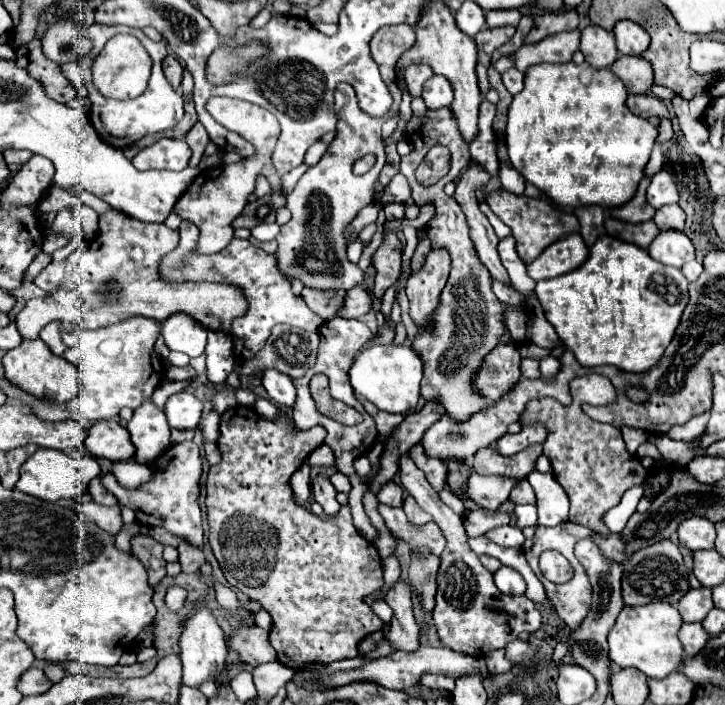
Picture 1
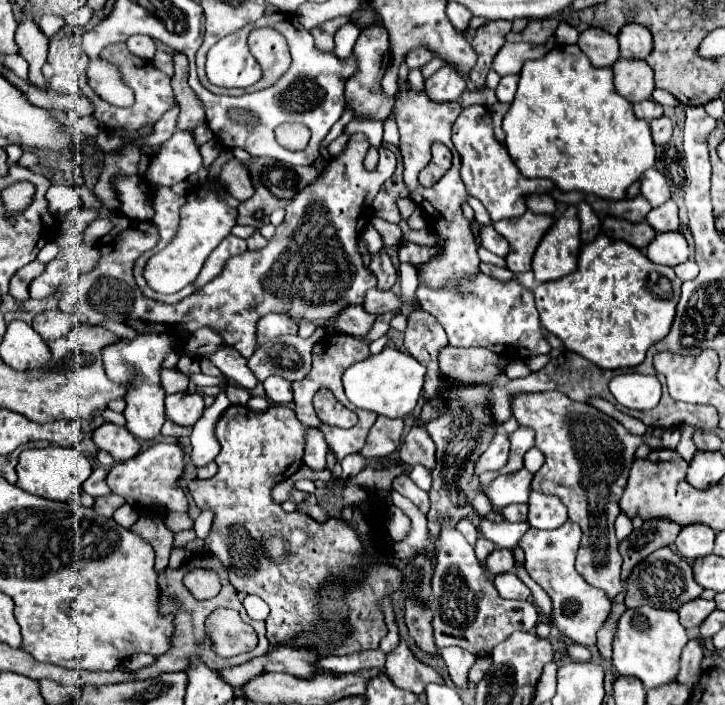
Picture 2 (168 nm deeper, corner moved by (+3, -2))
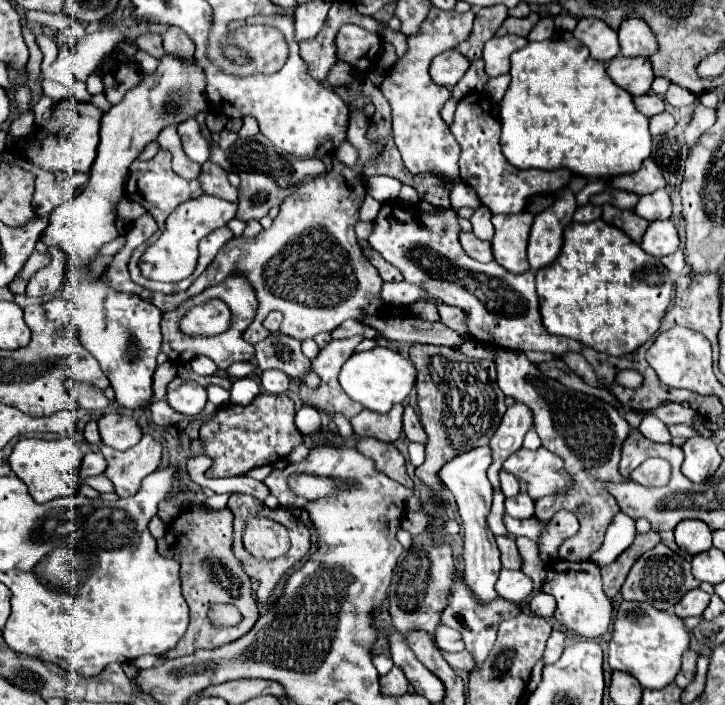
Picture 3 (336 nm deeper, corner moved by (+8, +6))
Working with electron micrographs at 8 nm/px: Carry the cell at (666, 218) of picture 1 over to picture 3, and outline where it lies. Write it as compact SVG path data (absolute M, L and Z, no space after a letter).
M659 190L653 194L641 196L635 206L635 212L648 222L669 219L671 217L671 200L669 200L667 190Z

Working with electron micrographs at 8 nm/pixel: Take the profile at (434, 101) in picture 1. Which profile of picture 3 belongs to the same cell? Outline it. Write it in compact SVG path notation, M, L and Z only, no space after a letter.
M447 50L447 52L441 52L439 56L433 58L429 74L435 84L451 88L463 78L467 68L469 68L469 62L463 60L463 56L459 56L459 52Z

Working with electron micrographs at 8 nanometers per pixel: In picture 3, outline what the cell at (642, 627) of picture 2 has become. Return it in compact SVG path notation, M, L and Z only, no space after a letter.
M623 600L615 612L613 638L609 640L609 664L613 670L629 672L643 688L663 688L679 672L681 654L689 648L689 632L683 620L671 612L657 610L645 602Z

